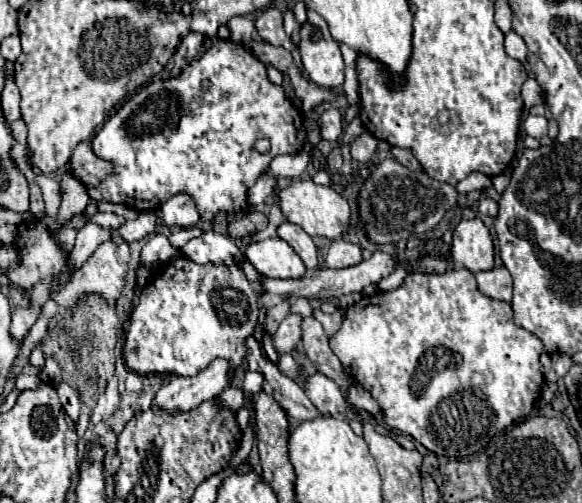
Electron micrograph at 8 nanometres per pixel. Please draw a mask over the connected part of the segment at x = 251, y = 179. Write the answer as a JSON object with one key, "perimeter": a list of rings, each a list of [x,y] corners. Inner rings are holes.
{"perimeter":[[[217,39],[175,79],[151,81],[143,91],[133,95],[91,139],[91,147],[97,157],[115,165],[115,175],[97,187],[105,201],[121,203],[141,213],[159,209],[169,197],[177,193],[187,193],[195,199],[201,219],[213,221],[219,211],[235,213],[245,209],[245,193],[267,169],[269,161],[277,155],[299,151],[303,141],[305,127],[301,115],[285,97],[283,87],[269,81],[267,67],[243,45],[229,39]],[[263,135],[271,141],[271,151],[267,155],[253,151],[253,143]]]}

